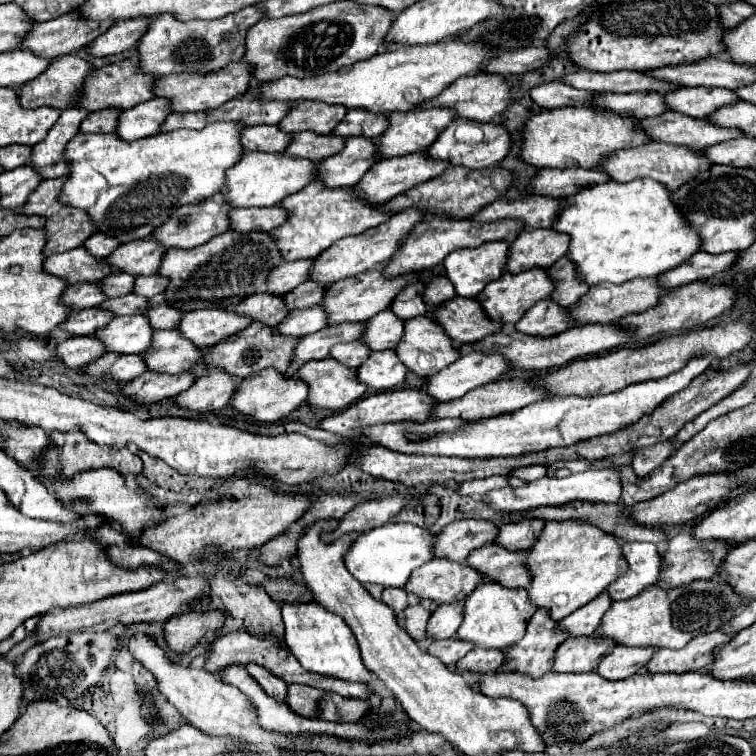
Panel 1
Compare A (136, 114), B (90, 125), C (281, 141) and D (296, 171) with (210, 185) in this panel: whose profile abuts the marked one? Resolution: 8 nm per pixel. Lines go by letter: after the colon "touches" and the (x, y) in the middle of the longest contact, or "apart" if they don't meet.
A: touches (134, 139)
B: touches (96, 133)
C: touches (240, 141)
D: touches (228, 170)

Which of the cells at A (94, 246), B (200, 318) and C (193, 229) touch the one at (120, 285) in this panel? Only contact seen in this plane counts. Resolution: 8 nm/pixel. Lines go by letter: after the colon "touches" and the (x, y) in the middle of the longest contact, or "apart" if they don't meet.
A: apart
B: apart
C: apart

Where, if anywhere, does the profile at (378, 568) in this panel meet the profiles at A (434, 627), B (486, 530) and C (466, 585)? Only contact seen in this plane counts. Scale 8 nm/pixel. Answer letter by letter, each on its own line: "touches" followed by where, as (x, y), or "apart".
A: apart
B: touches (432, 546)
C: touches (415, 569)

